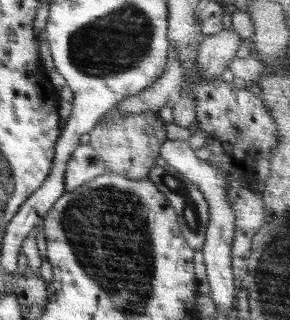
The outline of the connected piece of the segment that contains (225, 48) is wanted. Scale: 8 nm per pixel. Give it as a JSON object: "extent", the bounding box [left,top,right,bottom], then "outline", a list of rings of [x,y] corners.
{"extent":[197,29,243,81],"outline":[[[224,29],[207,37],[197,51],[199,76],[210,81],[227,69],[228,62],[236,56],[243,38],[233,29]]]}

